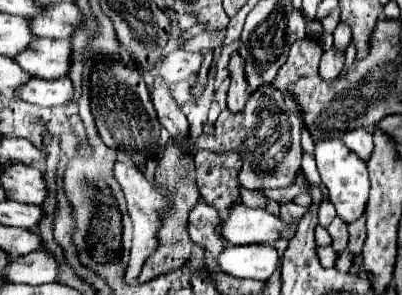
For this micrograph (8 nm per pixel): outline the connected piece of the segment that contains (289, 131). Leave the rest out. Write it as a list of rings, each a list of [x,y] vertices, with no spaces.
[[[273,84],[257,88],[241,112],[223,110],[215,122],[215,134],[201,134],[195,140],[195,146],[205,150],[213,150],[213,144],[223,144],[225,150],[233,150],[241,156],[243,166],[239,172],[239,182],[243,188],[259,190],[287,186],[301,168],[301,124],[297,116],[287,110],[283,92],[277,92]]]

